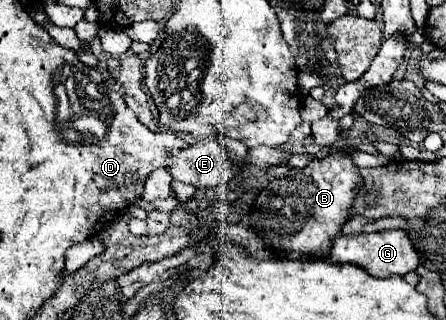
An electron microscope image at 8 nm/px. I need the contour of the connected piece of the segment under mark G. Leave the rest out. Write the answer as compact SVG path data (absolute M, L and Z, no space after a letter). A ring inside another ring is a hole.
M385 230L377 234L359 234L359 236L337 236L333 238L329 260L335 264L359 266L375 278L387 278L391 274L403 276L407 272L413 272L419 264L417 252L413 252L413 246L409 246L409 236L405 234L405 230Z

